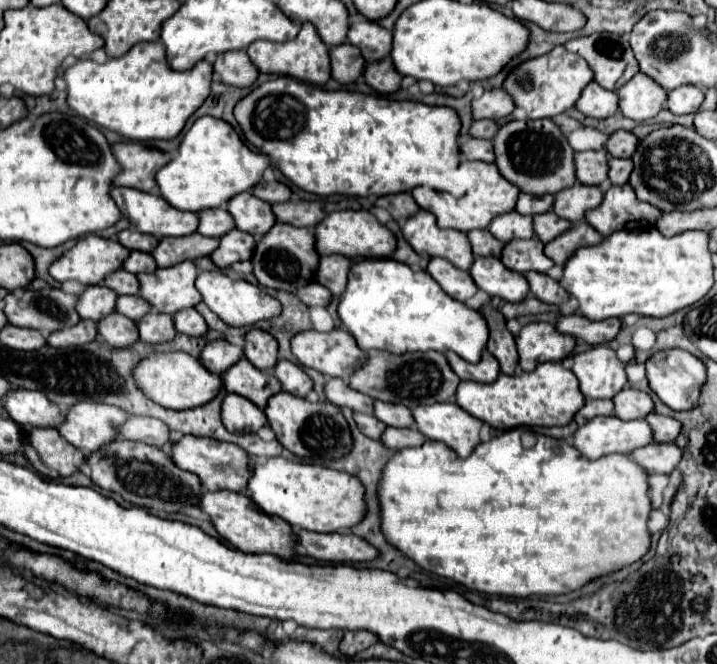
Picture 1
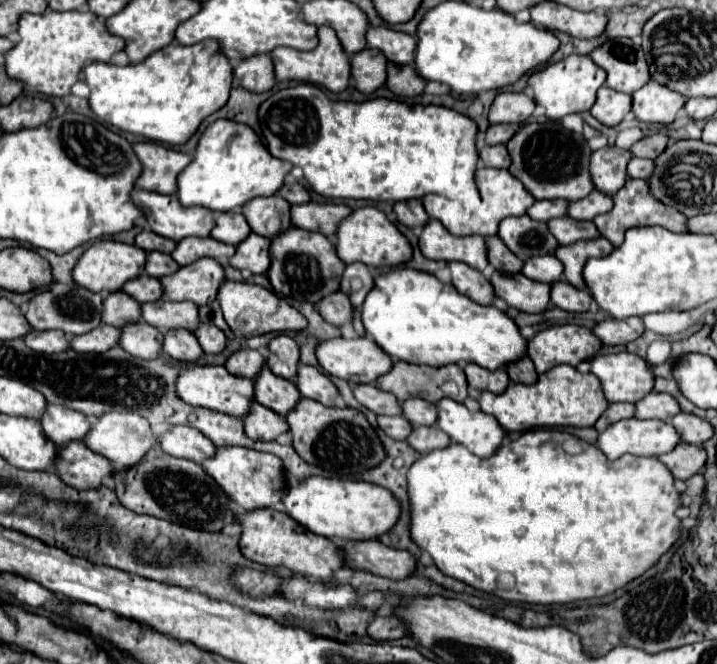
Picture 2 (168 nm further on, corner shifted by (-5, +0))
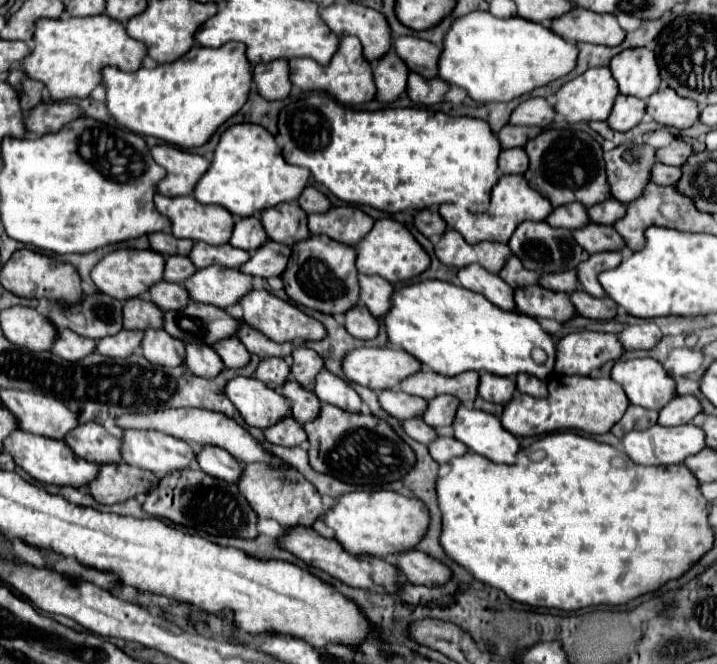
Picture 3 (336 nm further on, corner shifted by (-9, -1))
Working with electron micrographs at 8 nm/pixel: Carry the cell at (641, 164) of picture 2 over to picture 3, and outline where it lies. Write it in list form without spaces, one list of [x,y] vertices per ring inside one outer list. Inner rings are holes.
[[[656,162],[650,170],[650,182],[660,184],[660,186],[672,186],[680,178],[680,168],[676,166],[666,166]]]

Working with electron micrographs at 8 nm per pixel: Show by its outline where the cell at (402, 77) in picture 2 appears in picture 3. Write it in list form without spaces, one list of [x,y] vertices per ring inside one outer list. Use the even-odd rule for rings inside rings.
[[[410,72],[408,74],[408,86],[406,86],[406,94],[410,96],[412,102],[416,104],[424,104],[424,106],[432,106],[436,102],[442,102],[442,96],[444,92],[448,90],[450,86],[440,80],[440,78],[432,78],[432,80],[426,80],[422,76],[418,76],[416,72]]]

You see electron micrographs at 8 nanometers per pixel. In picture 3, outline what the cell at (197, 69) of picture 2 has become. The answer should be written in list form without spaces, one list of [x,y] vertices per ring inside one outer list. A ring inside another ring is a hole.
[[[226,42],[220,48],[194,46],[178,60],[156,68],[122,72],[106,66],[100,74],[106,86],[106,106],[116,122],[140,136],[154,136],[180,148],[206,144],[216,128],[244,106],[252,82],[240,42]]]

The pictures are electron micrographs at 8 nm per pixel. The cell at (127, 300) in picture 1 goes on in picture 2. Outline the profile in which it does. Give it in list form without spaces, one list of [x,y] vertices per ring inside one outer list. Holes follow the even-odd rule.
[[[160,299],[154,303],[146,303],[142,305],[142,319],[152,327],[160,329],[162,333],[172,329],[188,329],[194,333],[200,325],[198,307],[188,301]]]

